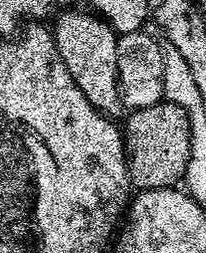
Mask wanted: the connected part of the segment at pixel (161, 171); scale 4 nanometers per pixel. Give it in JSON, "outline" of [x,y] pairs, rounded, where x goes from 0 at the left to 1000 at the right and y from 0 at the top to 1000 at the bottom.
{"outline":[[[791,395],[738,411],[738,427],[636,435],[621,462],[602,494],[602,573],[636,739],[670,759],[859,739],[903,700],[922,613],[913,443],[893,443],[874,411]]]}

